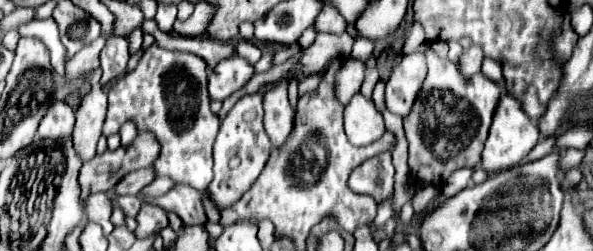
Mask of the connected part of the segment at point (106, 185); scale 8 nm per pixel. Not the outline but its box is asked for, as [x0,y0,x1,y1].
[78,133,158,207]

